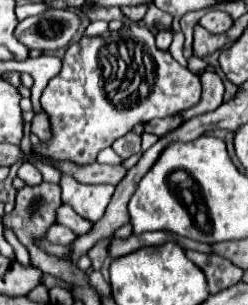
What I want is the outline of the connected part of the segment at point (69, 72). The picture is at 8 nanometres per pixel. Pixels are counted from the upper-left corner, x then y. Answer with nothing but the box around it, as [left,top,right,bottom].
[33,24,201,164]

